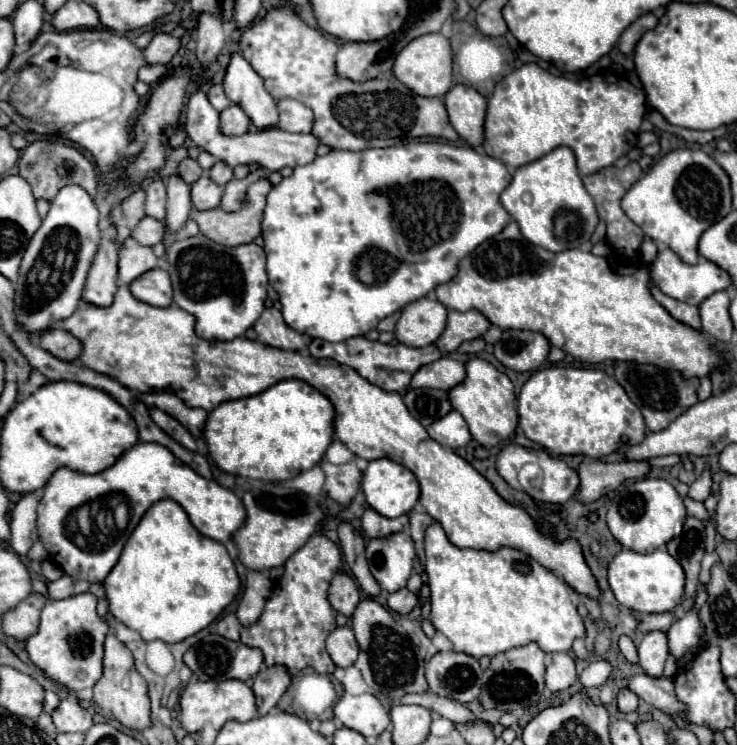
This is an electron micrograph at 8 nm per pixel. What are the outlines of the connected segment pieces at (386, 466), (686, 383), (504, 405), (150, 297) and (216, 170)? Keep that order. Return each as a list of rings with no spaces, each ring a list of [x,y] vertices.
[[[388,458],[368,462],[362,474],[362,492],[368,506],[388,518],[408,514],[420,496],[416,476]]]
[[[614,362],[614,376],[630,396],[630,400],[640,408],[644,414],[646,426],[650,432],[664,430],[664,426],[670,426],[688,406],[696,404],[696,390],[700,380],[684,380],[680,372],[674,370],[660,370],[656,366],[640,366],[634,362]]]
[[[470,358],[466,362],[466,378],[458,386],[454,386],[448,396],[452,408],[464,416],[472,438],[478,440],[482,446],[496,446],[498,442],[514,434],[518,426],[514,386],[510,378],[498,368],[494,368],[490,362],[482,358]]]
[[[162,268],[148,270],[130,284],[130,292],[150,304],[150,306],[170,306],[172,304],[172,284],[168,282],[168,272]]]
[[[216,162],[210,170],[208,170],[208,176],[218,184],[218,186],[224,186],[226,182],[232,180],[232,168],[224,162]]]

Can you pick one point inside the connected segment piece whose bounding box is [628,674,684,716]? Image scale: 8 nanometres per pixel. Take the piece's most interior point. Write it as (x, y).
(659, 692)

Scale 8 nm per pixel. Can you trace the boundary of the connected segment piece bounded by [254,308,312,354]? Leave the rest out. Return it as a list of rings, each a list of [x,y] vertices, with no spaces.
[[[266,308],[262,316],[256,320],[254,330],[258,334],[258,340],[266,346],[280,348],[280,350],[294,350],[300,354],[308,354],[308,346],[312,338],[308,334],[300,334],[292,330],[284,318],[282,312],[276,308]]]

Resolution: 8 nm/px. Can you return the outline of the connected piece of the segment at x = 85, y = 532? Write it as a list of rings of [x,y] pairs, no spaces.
[[[136,442],[130,450],[126,450],[110,468],[98,474],[80,474],[70,468],[60,468],[52,474],[48,484],[44,486],[44,496],[38,506],[38,532],[40,542],[44,544],[50,562],[60,566],[68,576],[80,578],[86,582],[104,582],[108,572],[120,558],[120,552],[128,540],[128,536],[138,526],[142,514],[158,500],[170,498],[178,502],[196,530],[212,540],[226,542],[232,534],[244,524],[246,512],[242,500],[228,488],[220,486],[214,480],[206,480],[204,476],[196,474],[190,466],[180,462],[168,448],[156,442]]]

